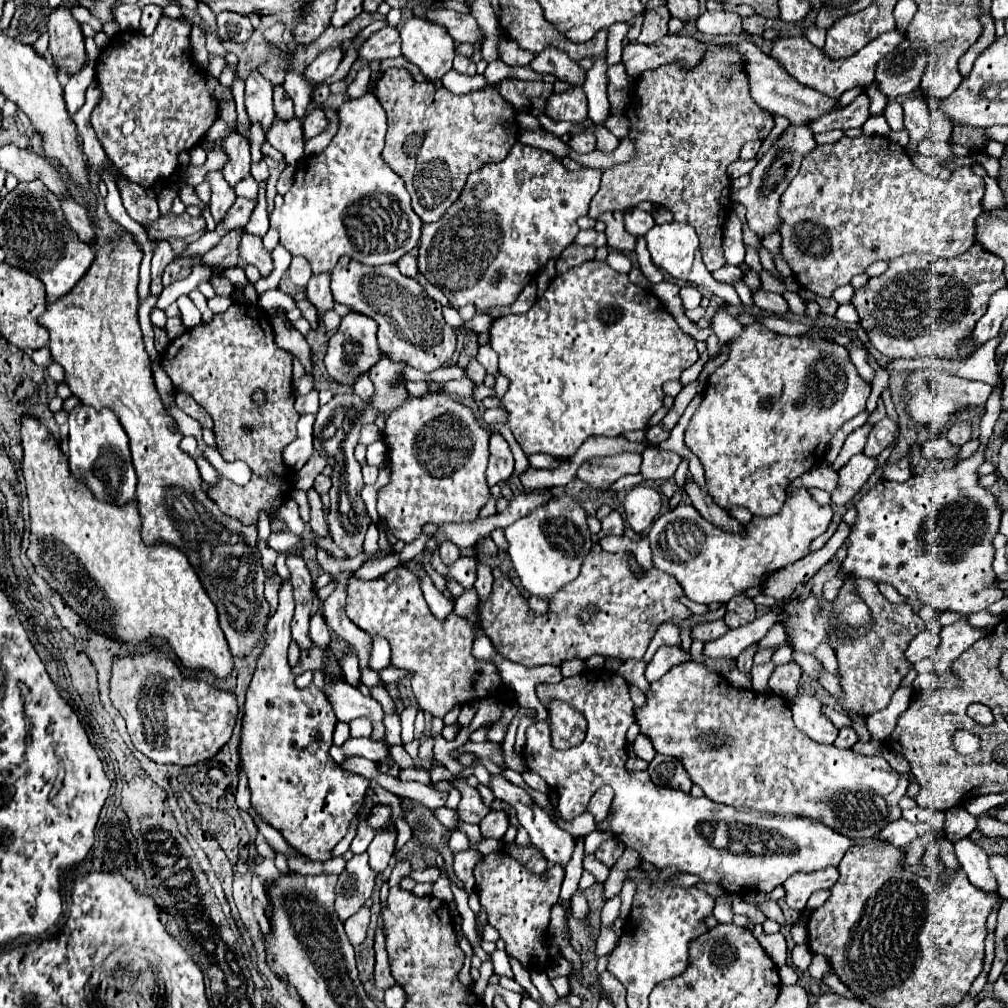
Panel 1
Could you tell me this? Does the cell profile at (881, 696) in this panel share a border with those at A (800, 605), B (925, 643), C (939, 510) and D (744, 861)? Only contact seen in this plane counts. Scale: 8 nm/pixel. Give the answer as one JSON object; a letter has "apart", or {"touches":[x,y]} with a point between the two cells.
{"A":{"touches":[869,610]},"B":{"touches":[907,647]},"C":{"touches":[867,578]},"D":"apart"}

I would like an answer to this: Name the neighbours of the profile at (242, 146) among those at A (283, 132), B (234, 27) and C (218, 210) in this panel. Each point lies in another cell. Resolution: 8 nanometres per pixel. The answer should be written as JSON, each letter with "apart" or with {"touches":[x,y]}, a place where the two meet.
{"A":"apart","B":"apart","C":{"touches":[226,180]}}

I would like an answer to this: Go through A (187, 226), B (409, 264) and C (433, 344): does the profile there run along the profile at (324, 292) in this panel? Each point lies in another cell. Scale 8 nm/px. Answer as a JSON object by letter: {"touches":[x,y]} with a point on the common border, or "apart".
{"A":"apart","B":"apart","C":{"touches":[330,288]}}

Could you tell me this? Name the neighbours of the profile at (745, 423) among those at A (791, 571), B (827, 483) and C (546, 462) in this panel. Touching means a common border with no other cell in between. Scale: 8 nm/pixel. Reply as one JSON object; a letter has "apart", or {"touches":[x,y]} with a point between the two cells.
{"A":"apart","B":{"touches":[799,476]},"C":"apart"}

